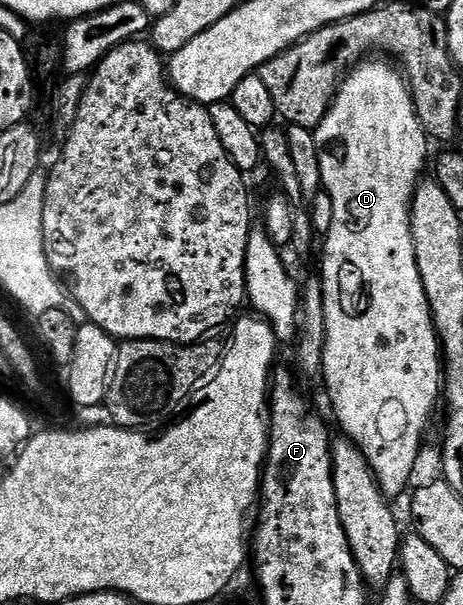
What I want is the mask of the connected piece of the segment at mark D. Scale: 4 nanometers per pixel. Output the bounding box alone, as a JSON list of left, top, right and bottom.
[313,58,444,498]

